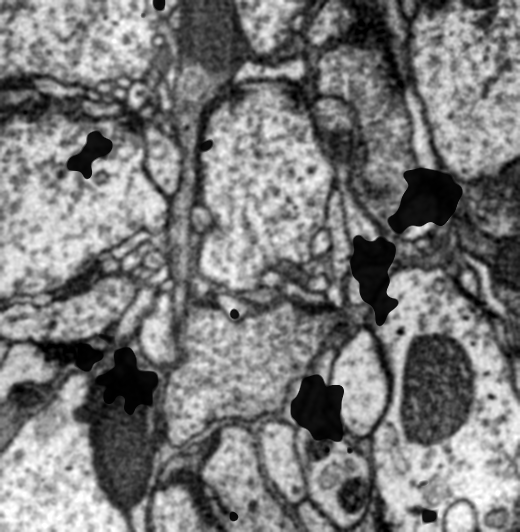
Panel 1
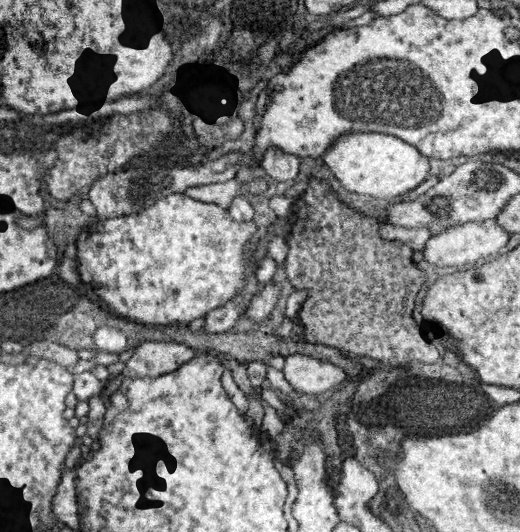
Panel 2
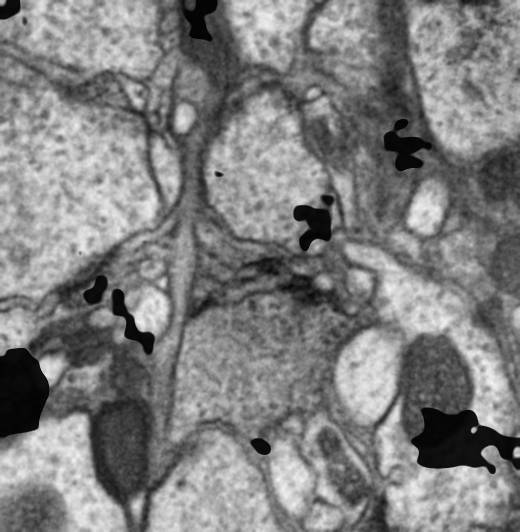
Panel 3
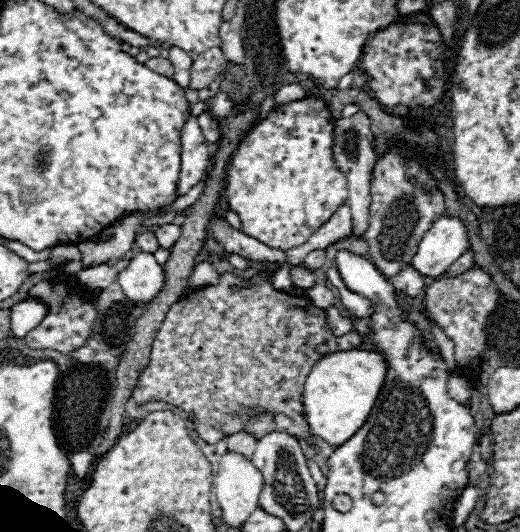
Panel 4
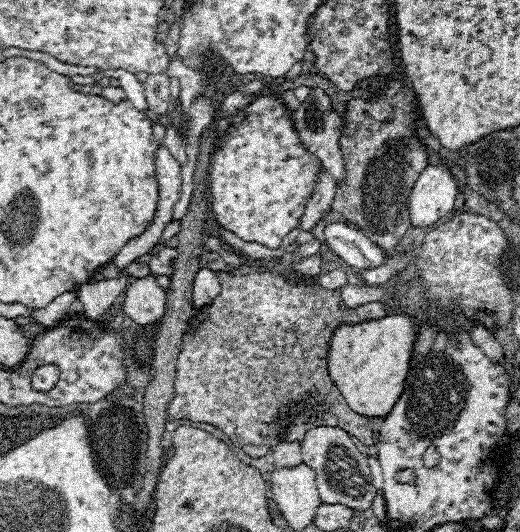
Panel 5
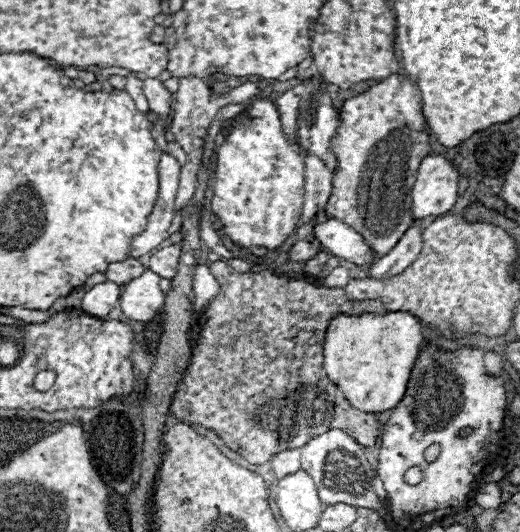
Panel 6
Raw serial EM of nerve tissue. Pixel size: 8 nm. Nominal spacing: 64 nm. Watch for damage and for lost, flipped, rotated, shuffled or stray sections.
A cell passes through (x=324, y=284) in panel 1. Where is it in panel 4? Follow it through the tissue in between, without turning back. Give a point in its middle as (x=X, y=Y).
(x=321, y=297)

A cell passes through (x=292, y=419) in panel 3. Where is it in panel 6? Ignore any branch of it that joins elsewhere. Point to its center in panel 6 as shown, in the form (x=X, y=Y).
(x=289, y=462)

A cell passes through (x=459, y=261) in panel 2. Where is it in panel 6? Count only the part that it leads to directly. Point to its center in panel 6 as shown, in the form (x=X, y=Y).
(x=297, y=497)

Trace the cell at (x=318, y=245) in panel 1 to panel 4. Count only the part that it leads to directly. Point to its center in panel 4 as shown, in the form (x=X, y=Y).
(x=316, y=260)

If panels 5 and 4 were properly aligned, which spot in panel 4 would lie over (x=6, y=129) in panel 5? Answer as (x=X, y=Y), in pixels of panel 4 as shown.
(x=48, y=70)

